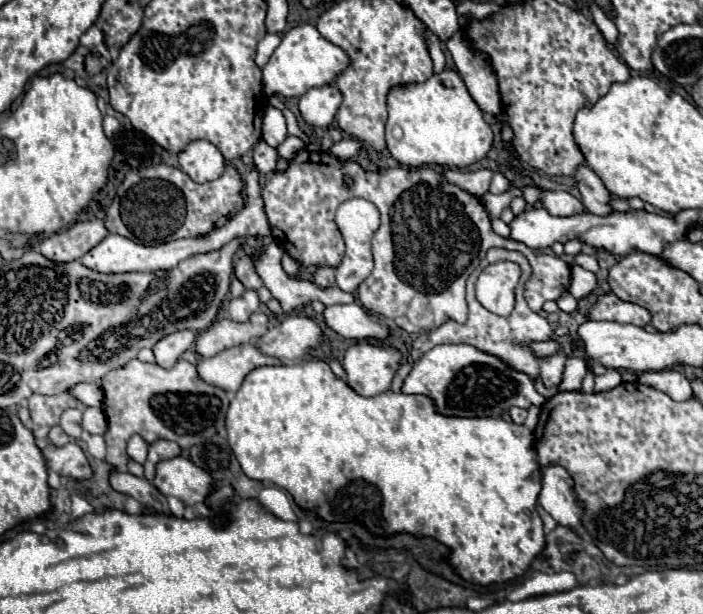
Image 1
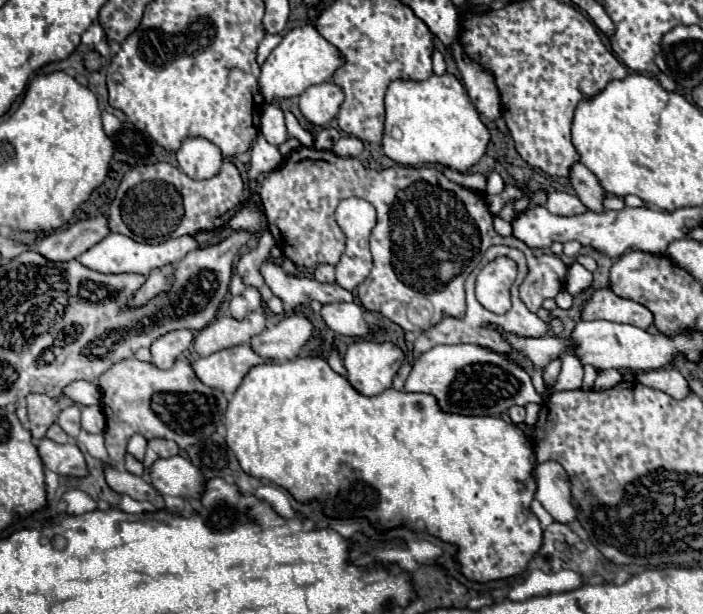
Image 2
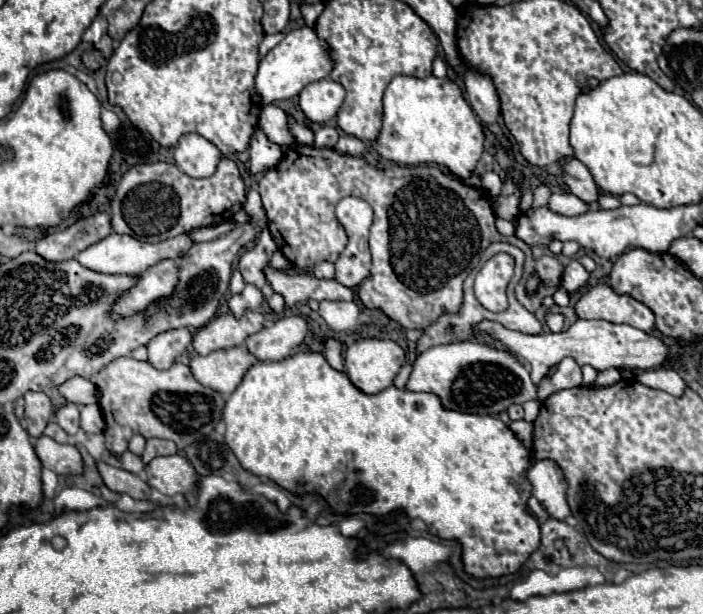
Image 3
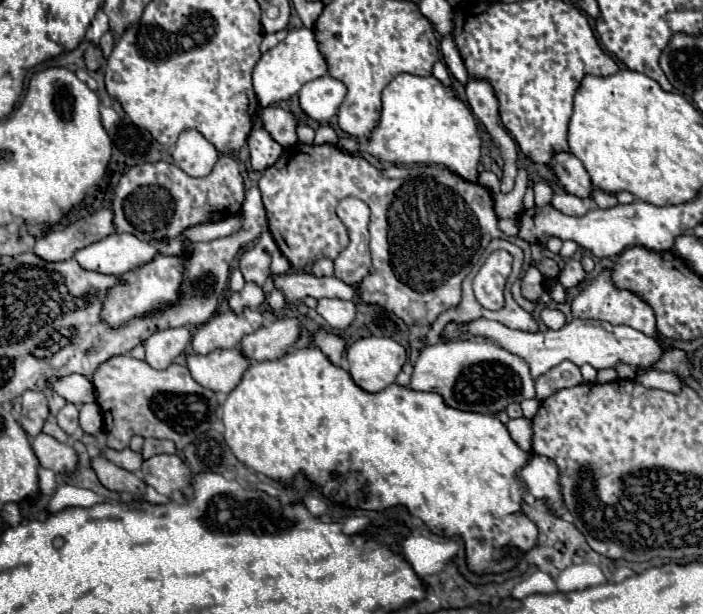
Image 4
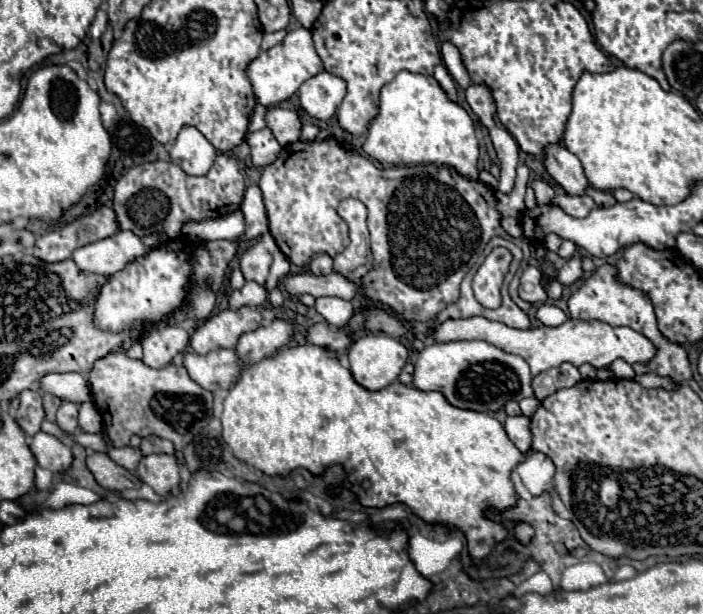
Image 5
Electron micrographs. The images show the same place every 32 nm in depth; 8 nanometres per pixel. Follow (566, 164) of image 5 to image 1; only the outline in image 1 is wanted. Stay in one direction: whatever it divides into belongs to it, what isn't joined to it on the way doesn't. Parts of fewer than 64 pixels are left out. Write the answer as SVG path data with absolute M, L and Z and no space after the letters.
M578 166L574 180L576 180L576 188L580 192L580 200L588 212L598 214L598 216L606 216L612 212L610 192L588 166Z

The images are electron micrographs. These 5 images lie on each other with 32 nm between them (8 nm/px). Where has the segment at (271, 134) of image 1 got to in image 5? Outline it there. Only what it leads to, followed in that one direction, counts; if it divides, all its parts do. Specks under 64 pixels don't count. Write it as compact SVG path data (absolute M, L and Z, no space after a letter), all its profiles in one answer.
M270 108L266 112L266 122L268 122L268 128L272 130L274 138L280 142L280 146L294 144L300 138L302 122L294 110Z

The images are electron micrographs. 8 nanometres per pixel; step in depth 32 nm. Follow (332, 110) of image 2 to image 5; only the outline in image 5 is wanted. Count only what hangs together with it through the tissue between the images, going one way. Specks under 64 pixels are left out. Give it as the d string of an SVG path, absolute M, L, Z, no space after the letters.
M326 70L300 86L300 104L316 120L330 120L344 96L346 82Z

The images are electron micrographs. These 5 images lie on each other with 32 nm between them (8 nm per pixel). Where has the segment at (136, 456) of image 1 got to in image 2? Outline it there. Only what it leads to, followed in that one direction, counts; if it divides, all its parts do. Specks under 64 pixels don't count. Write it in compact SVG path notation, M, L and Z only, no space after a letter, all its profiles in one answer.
M134 434L134 436L130 438L130 442L128 442L128 452L130 452L134 458L142 460L142 458L144 458L144 452L146 452L146 440L144 440L144 436Z

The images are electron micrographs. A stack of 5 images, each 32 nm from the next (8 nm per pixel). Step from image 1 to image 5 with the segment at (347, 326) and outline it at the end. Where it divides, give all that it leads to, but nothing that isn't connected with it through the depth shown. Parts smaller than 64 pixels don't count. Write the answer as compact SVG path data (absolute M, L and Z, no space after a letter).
M320 296L320 298L316 298L316 306L314 308L316 308L318 314L322 314L326 318L328 324L332 324L336 328L346 326L346 322L354 314L352 304L342 300L342 298L336 298L336 296Z

